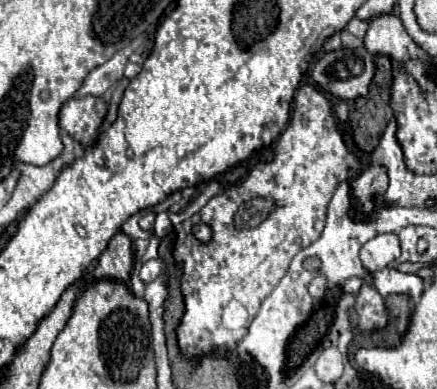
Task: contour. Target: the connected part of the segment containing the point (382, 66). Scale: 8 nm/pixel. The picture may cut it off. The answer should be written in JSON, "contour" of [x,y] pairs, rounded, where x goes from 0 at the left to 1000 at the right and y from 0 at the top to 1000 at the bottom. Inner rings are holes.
{"contour":[[[858,141],[858,198],[844,219],[844,239],[817,249],[803,270],[808,280],[799,280],[799,342],[812,373],[835,393],[854,393],[881,321],[899,306],[899,285],[890,280],[895,193],[895,157],[881,141]]]}

